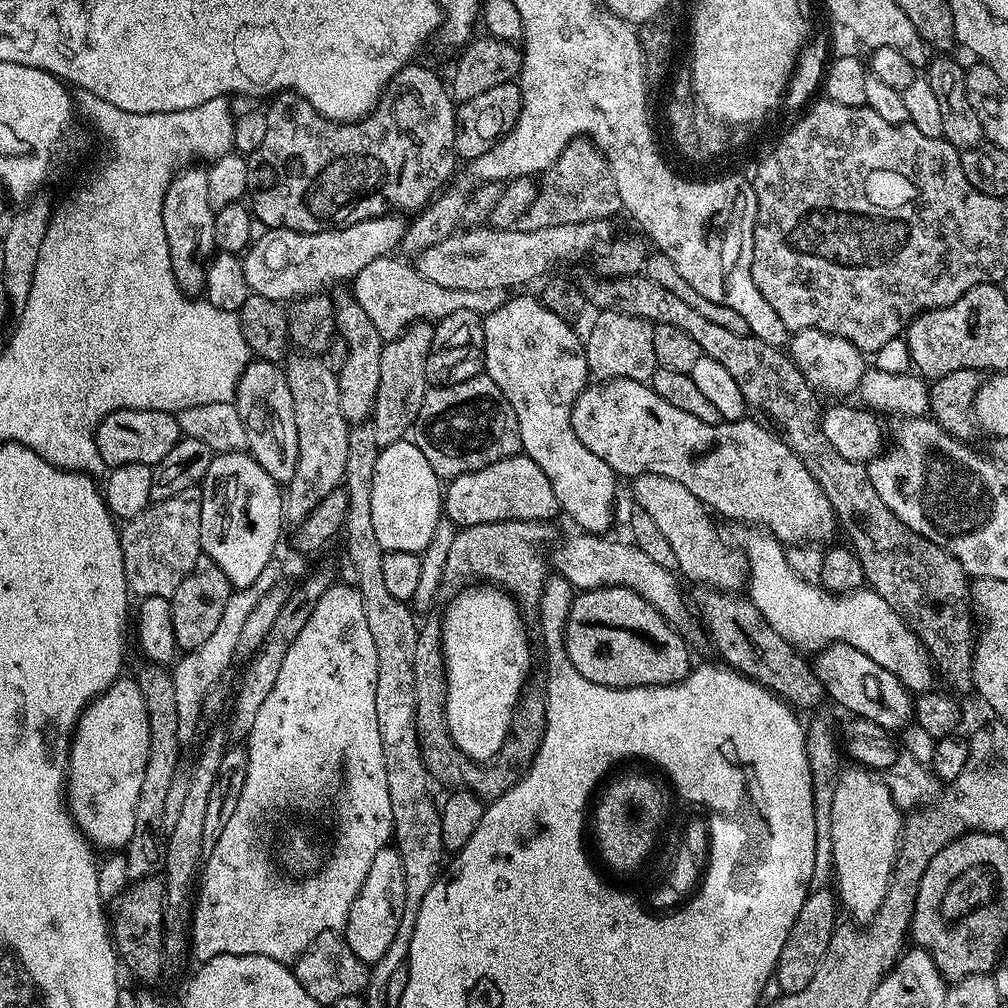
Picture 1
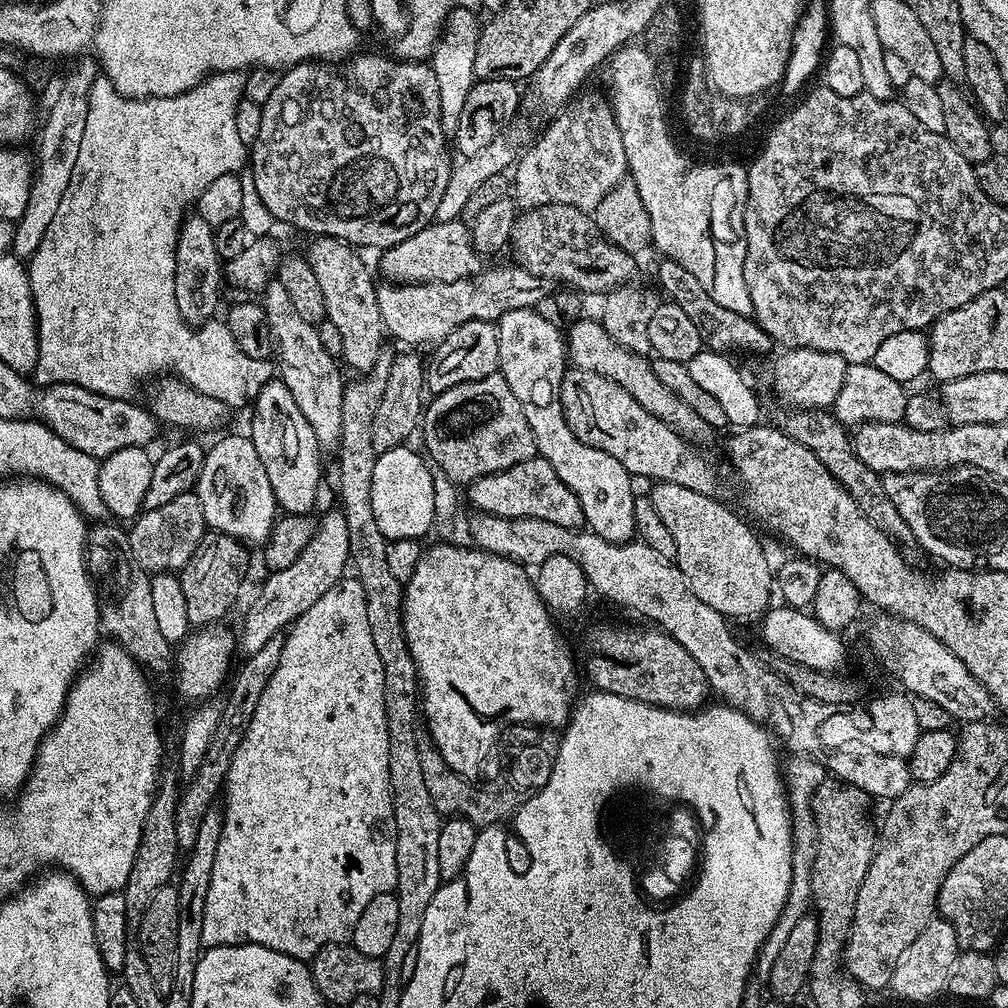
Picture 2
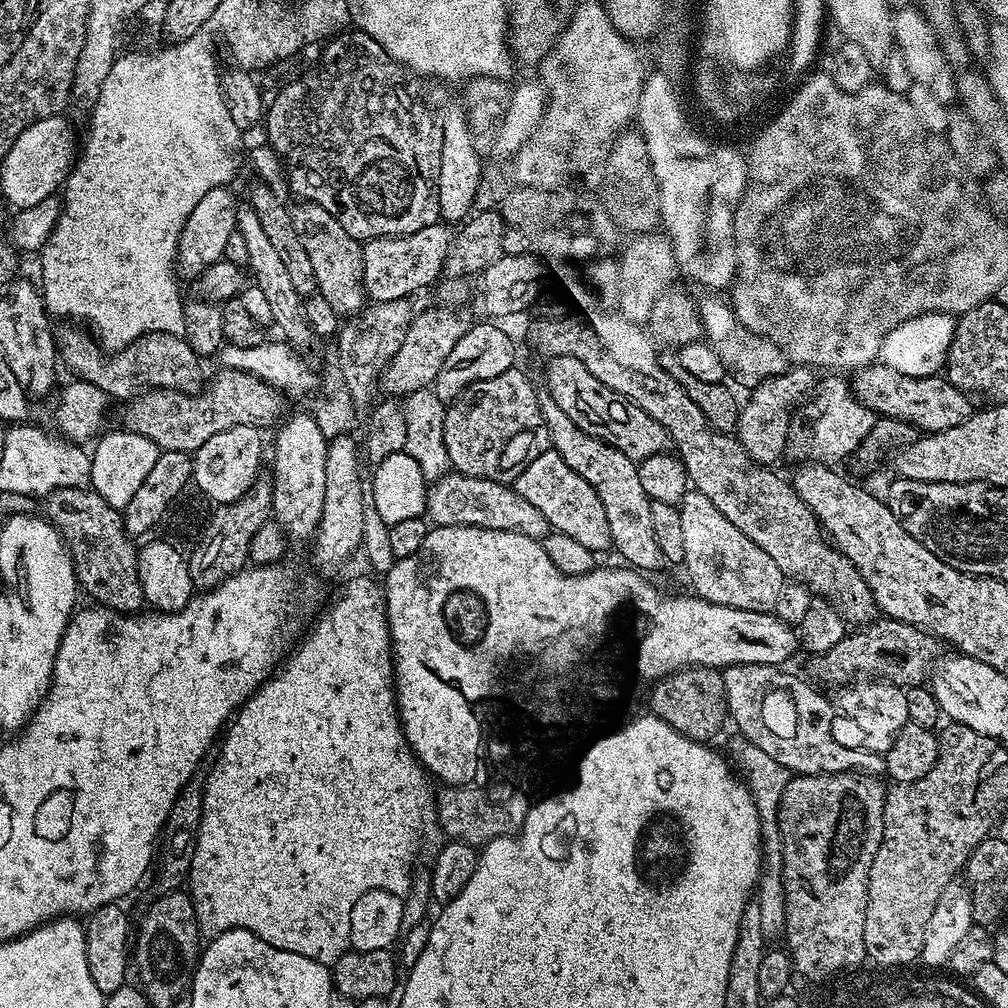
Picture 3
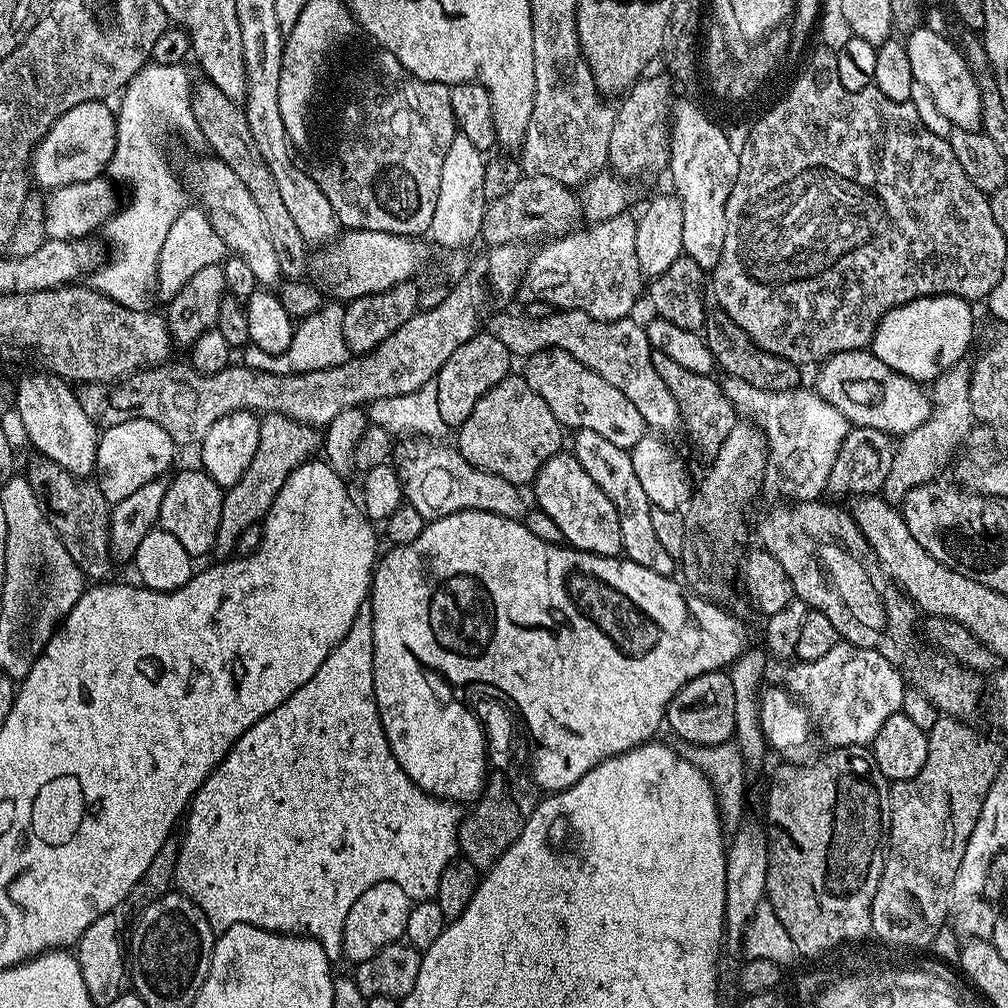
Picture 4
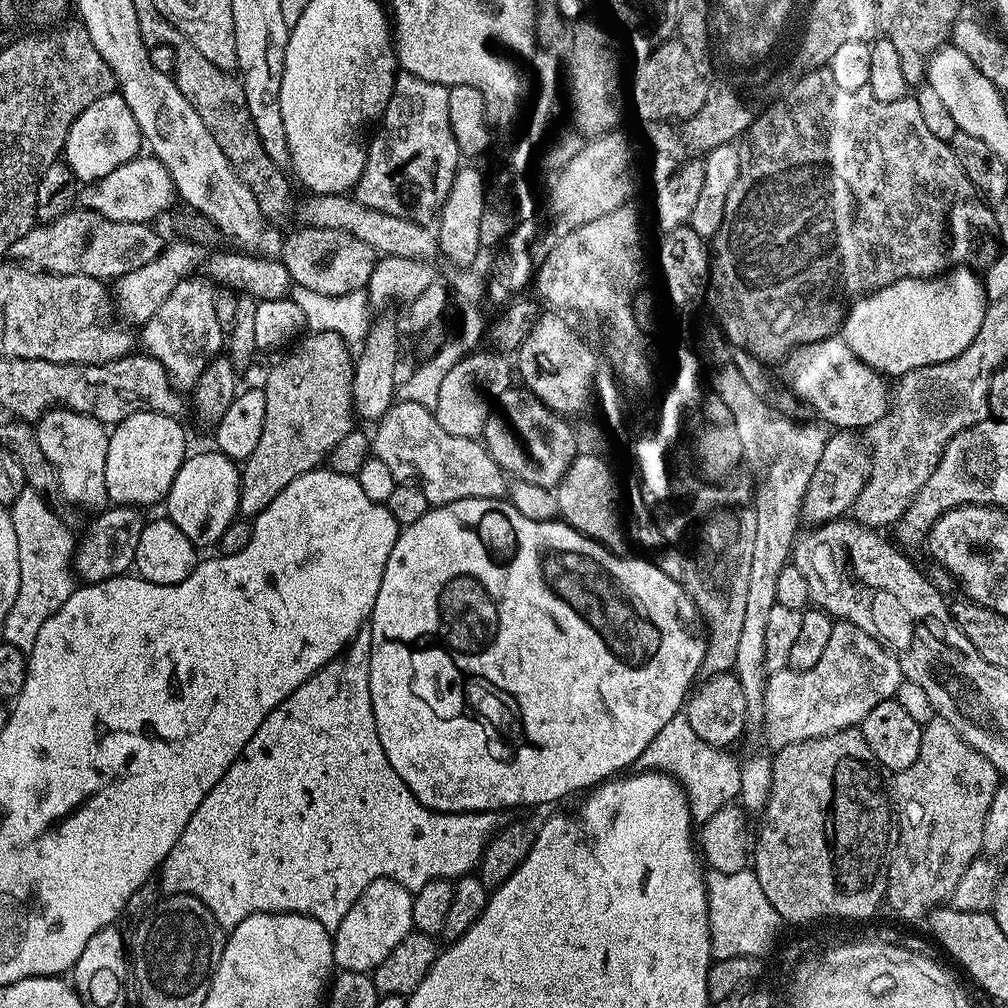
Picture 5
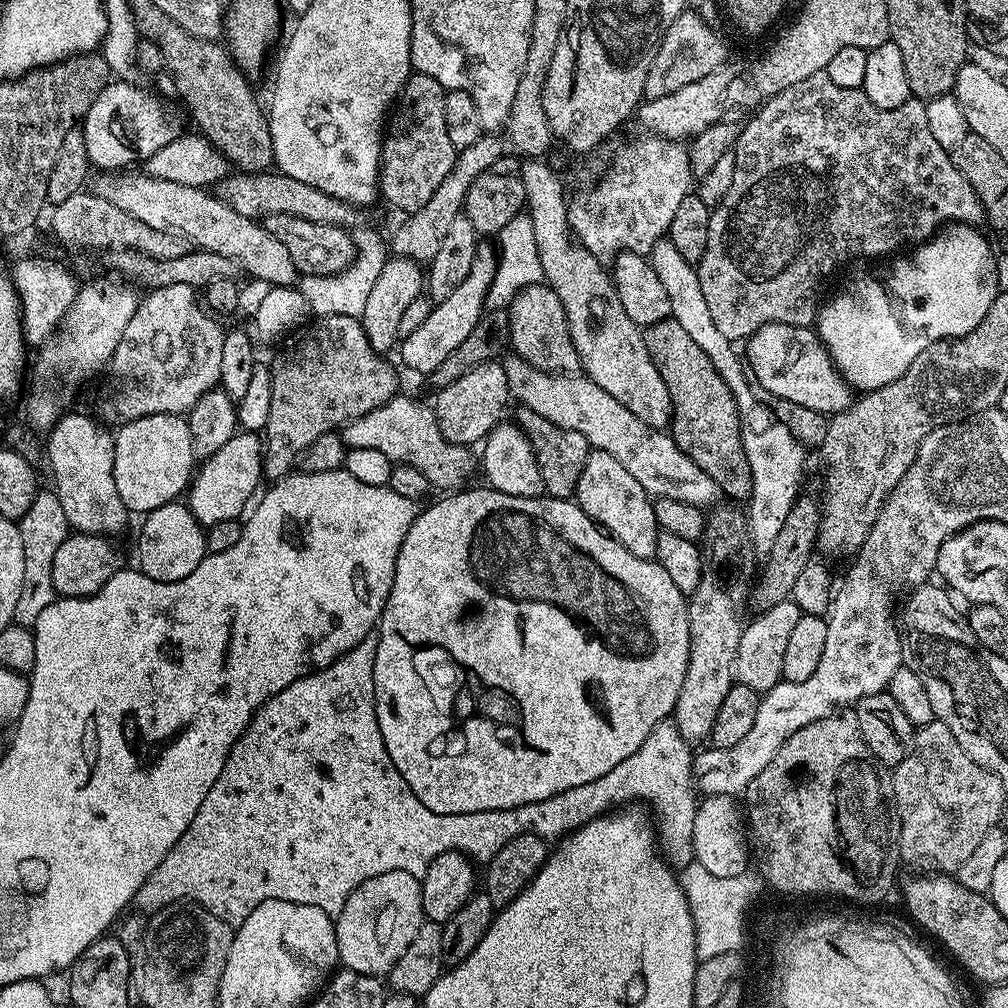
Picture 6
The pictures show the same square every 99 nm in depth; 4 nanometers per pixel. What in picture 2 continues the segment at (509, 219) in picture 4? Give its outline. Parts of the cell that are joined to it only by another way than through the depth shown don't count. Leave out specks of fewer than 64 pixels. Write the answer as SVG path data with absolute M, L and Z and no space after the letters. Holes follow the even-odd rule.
M547 204L541 208L521 211L514 222L510 241L511 251L516 251L515 263L531 272L541 281L561 280L564 284L573 284L584 292L607 294L617 286L623 286L633 279L636 272L637 257L633 253L620 249L600 232L593 217L587 212L565 204Z

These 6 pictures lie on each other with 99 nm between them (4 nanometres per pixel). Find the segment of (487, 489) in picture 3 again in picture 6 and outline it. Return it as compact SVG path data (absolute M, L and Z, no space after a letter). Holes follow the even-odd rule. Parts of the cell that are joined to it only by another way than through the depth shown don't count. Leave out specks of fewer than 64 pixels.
M397 394L390 402L370 410L370 414L362 414L339 429L345 449L378 450L386 454L393 462L409 464L414 470L422 470L429 485L433 489L460 490L469 483L472 471L477 471L478 460L472 457L471 447L455 444L442 438L442 430L438 430L436 413L431 407L419 404L408 396Z

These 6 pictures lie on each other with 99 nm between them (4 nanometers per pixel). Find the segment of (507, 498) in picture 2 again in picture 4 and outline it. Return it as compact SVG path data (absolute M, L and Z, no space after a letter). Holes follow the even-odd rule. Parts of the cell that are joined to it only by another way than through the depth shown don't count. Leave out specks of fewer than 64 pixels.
M571 451L557 452L540 467L534 481L535 488L535 507L554 518L554 526L562 530L564 540L571 547L599 556L620 556L623 553L622 526L614 502L606 496L606 490L590 478L582 468L582 462L578 462Z

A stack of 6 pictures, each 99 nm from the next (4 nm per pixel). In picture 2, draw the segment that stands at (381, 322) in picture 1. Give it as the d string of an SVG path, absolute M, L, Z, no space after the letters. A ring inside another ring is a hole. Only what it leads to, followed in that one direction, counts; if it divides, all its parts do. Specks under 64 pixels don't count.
M520 265L481 269L466 278L454 282L430 282L429 284L397 284L384 282L376 289L378 310L382 314L387 333L401 340L404 346L439 342L449 336L460 324L470 320L499 321L502 314L516 309L535 307L545 294L543 289L531 290L538 284L537 277Z

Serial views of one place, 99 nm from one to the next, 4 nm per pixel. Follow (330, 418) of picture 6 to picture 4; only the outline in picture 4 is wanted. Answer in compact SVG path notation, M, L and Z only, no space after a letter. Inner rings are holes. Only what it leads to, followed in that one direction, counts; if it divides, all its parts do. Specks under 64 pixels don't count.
M277 412L260 416L258 450L254 450L254 458L250 461L250 466L246 466L246 474L242 474L236 485L224 492L214 547L215 555L220 555L217 557L228 558L236 552L236 539L242 534L242 530L246 530L246 526L254 526L263 521L278 490L282 490L286 478L290 478L290 474L298 470L298 466L313 459L321 448L321 433L313 425L303 424Z

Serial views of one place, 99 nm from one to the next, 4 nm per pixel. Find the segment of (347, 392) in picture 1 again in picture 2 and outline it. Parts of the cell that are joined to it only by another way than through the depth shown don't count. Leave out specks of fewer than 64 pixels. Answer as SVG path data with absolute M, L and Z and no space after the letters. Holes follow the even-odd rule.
M322 236L311 242L306 259L318 278L322 298L326 301L326 319L338 326L342 334L343 363L348 363L353 373L369 372L380 357L386 339L382 314L378 310L377 281L372 281L371 270L364 265L363 258L359 256L361 253L353 245L332 236Z

